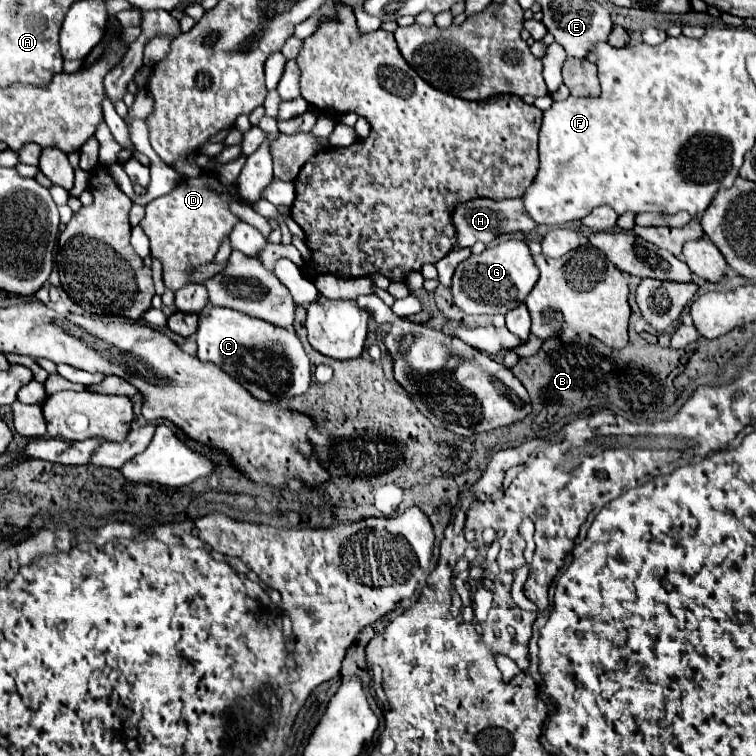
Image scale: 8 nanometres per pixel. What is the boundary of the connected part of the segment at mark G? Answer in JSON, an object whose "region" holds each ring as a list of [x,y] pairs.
{"region":[[[506,240],[496,246],[486,248],[482,254],[470,256],[458,264],[458,270],[452,278],[452,296],[454,304],[468,316],[494,316],[506,314],[520,306],[538,280],[538,268],[532,260],[532,254],[522,240]]]}

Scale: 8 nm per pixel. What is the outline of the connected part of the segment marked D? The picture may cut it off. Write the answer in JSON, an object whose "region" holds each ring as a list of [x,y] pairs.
{"region":[[[202,172],[198,178],[184,178],[170,194],[160,196],[156,200],[152,200],[146,206],[146,216],[140,222],[144,234],[150,238],[150,252],[152,256],[158,256],[162,260],[164,266],[164,284],[166,288],[170,288],[172,292],[176,292],[178,288],[182,288],[184,284],[188,284],[188,270],[200,266],[200,264],[208,264],[212,262],[214,254],[218,252],[222,240],[226,236],[230,236],[232,228],[240,222],[238,216],[230,210],[232,202],[242,202],[240,194],[238,194],[238,186],[236,184],[222,184],[220,178],[214,172]]]}

